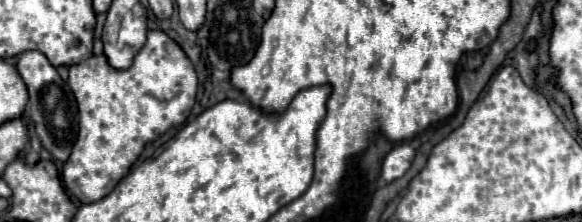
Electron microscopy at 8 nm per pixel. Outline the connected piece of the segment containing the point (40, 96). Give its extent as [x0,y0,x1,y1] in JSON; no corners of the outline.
[16,51,78,163]

